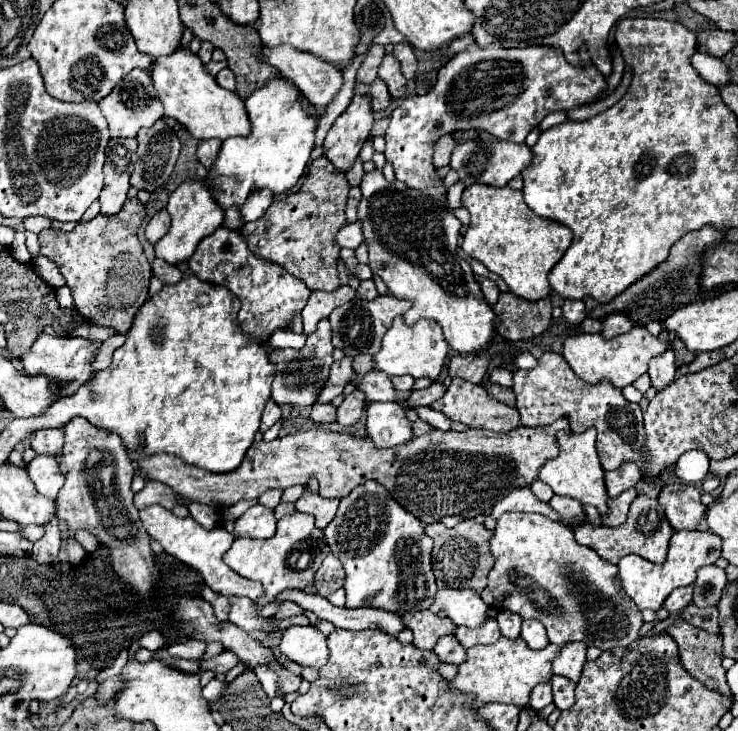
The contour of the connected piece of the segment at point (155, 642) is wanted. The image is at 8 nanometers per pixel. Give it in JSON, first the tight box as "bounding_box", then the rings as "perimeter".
{"bounding_box":[139,632,165,650],"perimeter":[[[147,632],[139,638],[139,644],[147,650],[157,650],[161,646],[165,646],[165,638],[159,634],[159,632]]]}

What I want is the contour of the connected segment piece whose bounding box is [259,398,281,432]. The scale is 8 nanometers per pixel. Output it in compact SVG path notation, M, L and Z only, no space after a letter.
M269 398L267 404L265 404L265 410L263 410L263 416L261 416L261 432L267 432L277 420L281 418L281 408Z

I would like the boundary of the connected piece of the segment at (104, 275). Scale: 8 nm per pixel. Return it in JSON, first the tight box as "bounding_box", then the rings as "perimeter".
{"bounding_box":[39,198,151,334],"perimeter":[[[127,198],[123,210],[111,218],[97,214],[89,222],[79,222],[71,232],[47,228],[39,234],[41,254],[47,256],[71,288],[75,308],[93,324],[109,326],[125,334],[137,310],[147,300],[151,264],[143,256],[143,248],[135,230],[145,218],[145,206],[137,198]]]}

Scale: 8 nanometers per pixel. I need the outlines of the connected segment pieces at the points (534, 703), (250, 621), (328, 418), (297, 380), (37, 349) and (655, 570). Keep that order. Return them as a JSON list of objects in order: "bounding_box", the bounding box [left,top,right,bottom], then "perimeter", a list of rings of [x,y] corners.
[{"bounding_box":[529,682,553,710],"perimeter":[[[541,682],[539,686],[533,688],[531,692],[531,702],[529,706],[533,710],[543,710],[547,704],[553,702],[553,692],[551,692],[551,682]]]},{"bounding_box":[227,596,277,632],"perimeter":[[[227,596],[229,600],[229,622],[247,630],[247,632],[253,632],[253,630],[265,630],[265,632],[273,632],[277,630],[277,626],[273,626],[273,618],[261,618],[259,616],[259,610],[253,606],[253,602],[249,598],[231,598]]]},{"bounding_box":[309,404,335,424],"perimeter":[[[315,404],[311,406],[311,414],[309,418],[317,424],[327,424],[327,422],[335,422],[335,408],[331,404]]]},{"bounding_box":[269,318,333,406],"perimeter":[[[323,318],[319,322],[317,330],[307,336],[307,342],[301,350],[273,350],[269,354],[271,362],[275,364],[275,380],[273,380],[273,390],[271,398],[281,406],[281,404],[293,404],[293,406],[311,406],[315,404],[317,392],[327,380],[329,366],[333,364],[331,358],[333,344],[331,344],[331,328],[329,320]]]},{"bounding_box":[21,334,101,396],"perimeter":[[[39,334],[35,344],[27,354],[21,356],[25,364],[25,372],[29,376],[39,376],[45,374],[53,380],[61,382],[61,388],[65,390],[65,396],[75,394],[83,382],[91,378],[91,368],[95,362],[95,356],[99,352],[101,342],[97,340],[87,340],[87,338],[59,338],[59,336],[49,336],[49,334]]]},{"bounding_box":[617,530,721,610],"perimeter":[[[679,530],[673,534],[669,542],[667,558],[661,566],[651,564],[649,560],[643,560],[641,556],[623,556],[617,564],[619,568],[619,580],[623,584],[623,590],[627,596],[637,604],[639,610],[651,608],[659,610],[663,600],[679,586],[687,586],[695,580],[697,568],[715,564],[715,560],[721,556],[721,538],[715,536],[709,530]]]}]

